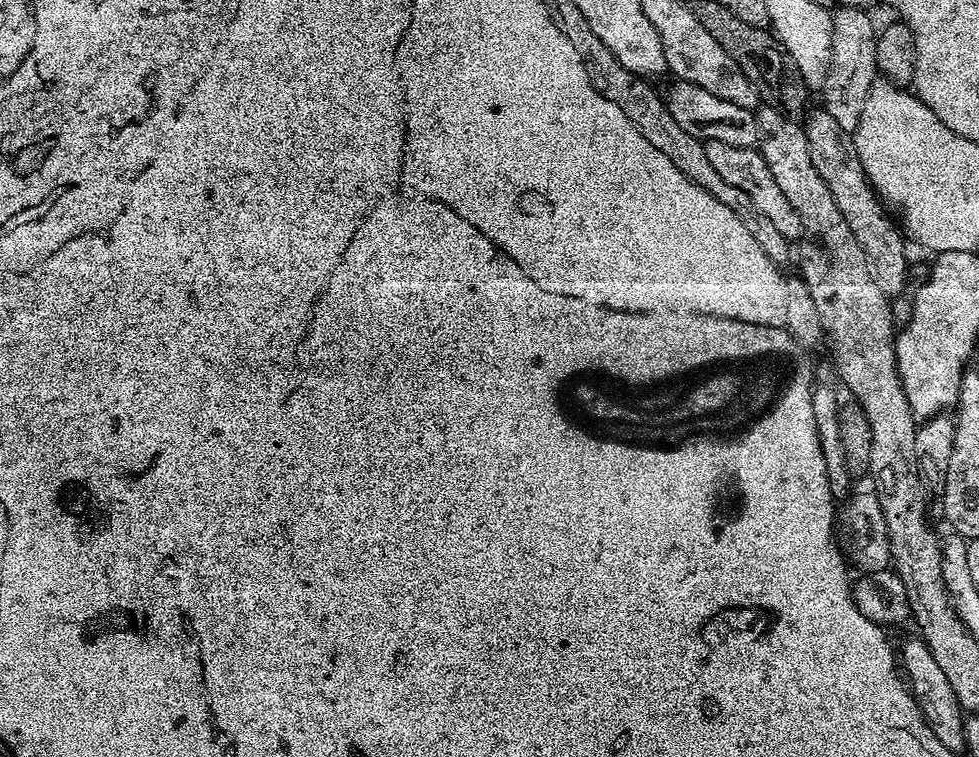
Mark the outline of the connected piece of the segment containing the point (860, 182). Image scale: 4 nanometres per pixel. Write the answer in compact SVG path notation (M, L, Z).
M823 108L813 109L804 120L804 133L809 147L810 162L821 175L822 180L829 186L834 196L834 202L858 246L866 256L866 266L878 288L890 298L899 295L907 287L908 269L910 260L906 258L905 237L901 229L891 224L884 214L883 203L877 196L875 189L867 180L862 170L860 155L857 153L857 143L853 135L839 126L838 122Z

